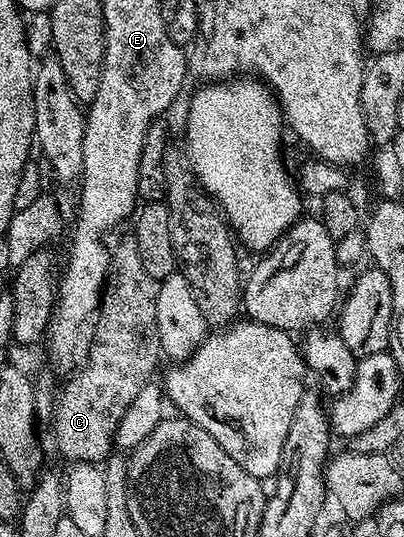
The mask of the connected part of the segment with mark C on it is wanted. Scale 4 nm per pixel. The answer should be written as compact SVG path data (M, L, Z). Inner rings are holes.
M135 240L117 242L110 255L111 267L101 298L103 318L95 325L87 362L70 374L55 403L55 441L71 463L103 463L112 456L121 415L137 399L141 387L149 384L161 362L157 335L159 282L145 271Z

